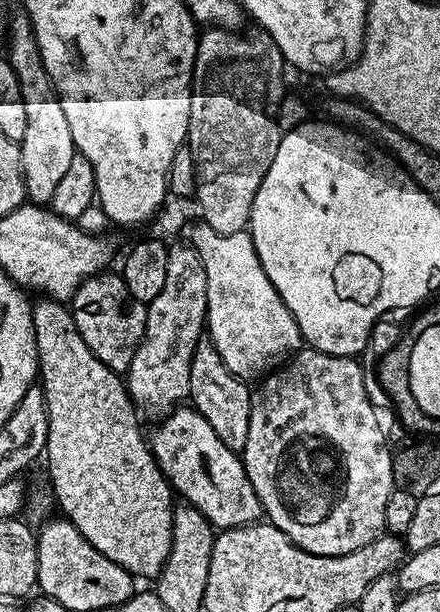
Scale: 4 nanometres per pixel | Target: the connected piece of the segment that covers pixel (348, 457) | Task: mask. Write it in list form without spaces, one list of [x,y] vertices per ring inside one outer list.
[[[302,347],[280,368],[275,368],[252,390],[251,419],[243,460],[247,479],[259,495],[268,524],[279,527],[291,543],[311,555],[338,557],[367,547],[382,536],[383,510],[395,488],[393,453],[385,446],[385,433],[377,409],[365,386],[365,373],[357,357],[327,355]]]

